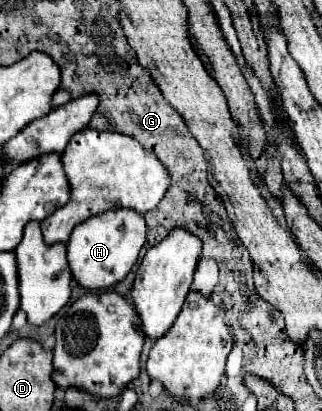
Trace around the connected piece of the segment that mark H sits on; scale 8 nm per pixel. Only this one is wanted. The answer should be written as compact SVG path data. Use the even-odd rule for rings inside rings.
M111 209L75 227L75 231L71 233L71 239L67 241L67 261L79 285L87 289L101 289L125 279L125 275L135 265L143 243L145 243L143 215L131 209L127 211Z

